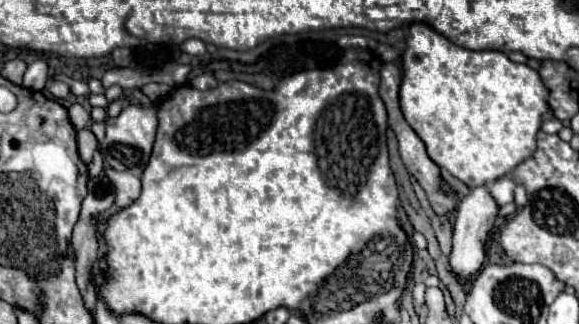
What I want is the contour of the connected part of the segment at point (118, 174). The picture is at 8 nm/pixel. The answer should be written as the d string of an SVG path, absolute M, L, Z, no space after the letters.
M108 169L106 175L116 189L116 205L120 209L128 207L140 195L140 179L138 177L130 175L126 171L114 171L114 169Z

